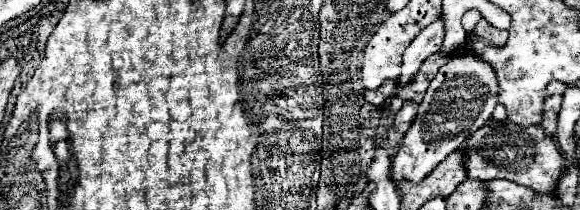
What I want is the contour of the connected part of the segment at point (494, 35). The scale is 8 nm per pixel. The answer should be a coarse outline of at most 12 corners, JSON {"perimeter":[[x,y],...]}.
{"perimeter":[[479,20],[473,30],[485,42],[503,46],[507,30],[491,26],[487,20]]}

